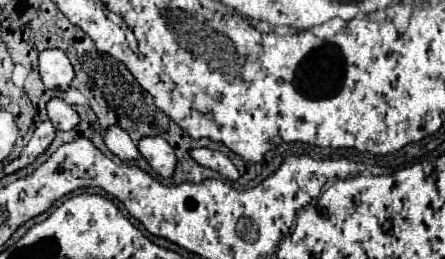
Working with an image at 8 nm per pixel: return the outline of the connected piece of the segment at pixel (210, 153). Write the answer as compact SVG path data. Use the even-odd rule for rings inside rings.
M196 148L196 150L192 150L190 154L192 154L192 158L194 158L198 164L202 164L202 166L206 166L206 168L212 168L212 170L220 172L222 176L226 176L226 178L232 180L232 182L236 182L238 176L240 176L240 174L238 174L238 168L230 162L230 158L224 156L224 154L218 152L218 150Z

